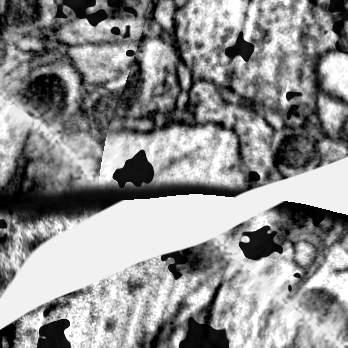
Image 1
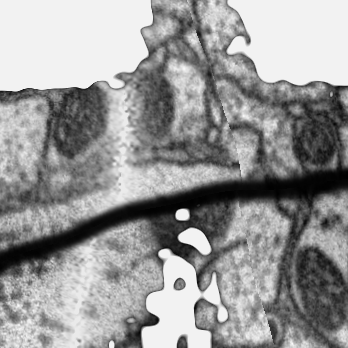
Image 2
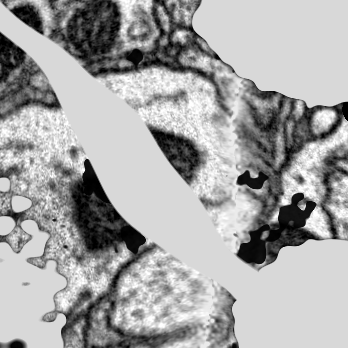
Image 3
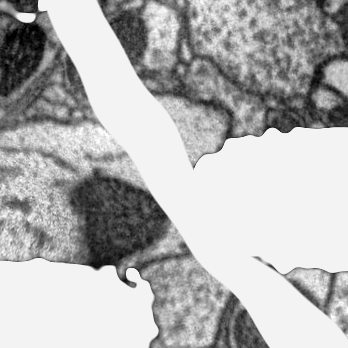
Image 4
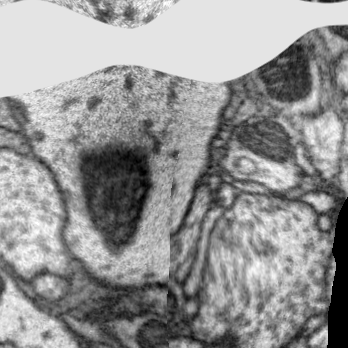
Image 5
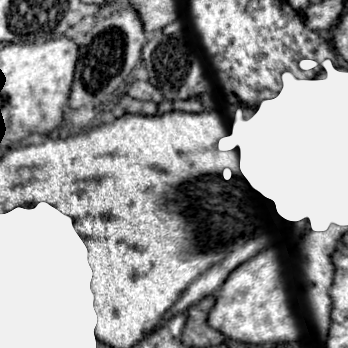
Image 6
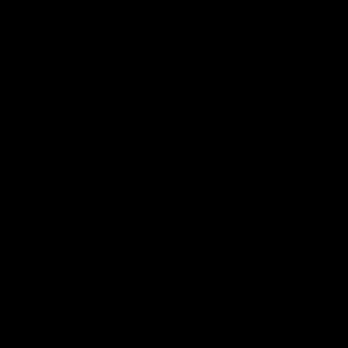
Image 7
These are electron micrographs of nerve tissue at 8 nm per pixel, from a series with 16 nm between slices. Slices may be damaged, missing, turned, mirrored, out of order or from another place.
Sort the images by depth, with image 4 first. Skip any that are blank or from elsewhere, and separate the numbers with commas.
4, 2, 6, 1, 3, 5

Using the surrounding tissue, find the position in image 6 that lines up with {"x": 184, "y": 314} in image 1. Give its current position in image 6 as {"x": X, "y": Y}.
{"x": 184, "y": 301}

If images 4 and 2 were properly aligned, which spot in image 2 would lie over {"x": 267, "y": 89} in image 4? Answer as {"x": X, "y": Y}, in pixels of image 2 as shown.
{"x": 292, "y": 98}

